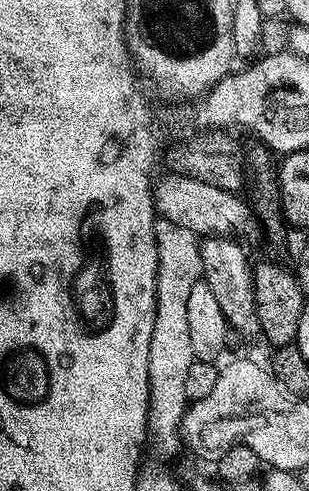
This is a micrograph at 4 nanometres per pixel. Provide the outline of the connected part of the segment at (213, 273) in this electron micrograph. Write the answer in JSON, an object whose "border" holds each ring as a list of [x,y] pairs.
{"border":[[[206,237],[200,242],[202,267],[204,275],[203,284],[214,291],[214,300],[218,307],[222,307],[222,315],[228,321],[229,330],[240,337],[261,336],[256,310],[256,284],[252,281],[253,262],[248,262],[244,249],[239,240],[231,237]]]}

